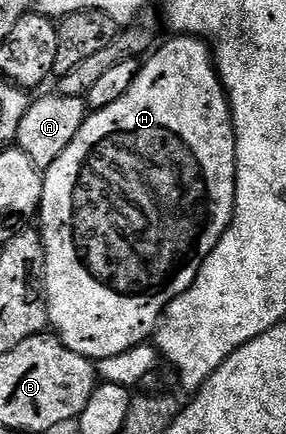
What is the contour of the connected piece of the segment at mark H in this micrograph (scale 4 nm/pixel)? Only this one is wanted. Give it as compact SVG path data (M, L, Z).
M176 35L175 40L168 42L164 48L156 47L142 61L137 78L133 78L133 86L129 86L129 90L125 90L125 95L117 98L117 102L113 102L113 106L105 106L101 110L91 112L86 122L81 126L81 130L77 130L77 138L73 138L73 142L69 142L69 146L65 146L65 154L61 154L61 158L57 158L57 162L53 162L53 166L49 166L43 172L43 197L39 203L38 223L43 223L41 227L41 235L43 245L45 246L45 266L47 274L45 283L47 285L47 315L49 317L50 327L53 329L54 335L58 336L61 343L69 346L69 350L73 350L77 354L81 354L85 359L92 362L98 362L105 358L113 358L117 354L125 354L125 350L135 348L138 344L150 341L154 337L162 319L163 311L170 306L185 290L189 290L193 283L190 275L183 276L183 271L188 274L198 272L199 265L205 262L207 255L217 246L217 242L222 238L224 232L231 225L231 213L233 211L233 201L235 199L235 128L231 125L231 102L227 98L227 91L223 89L223 81L219 79L219 71L215 68L213 52L204 41L194 36Z

